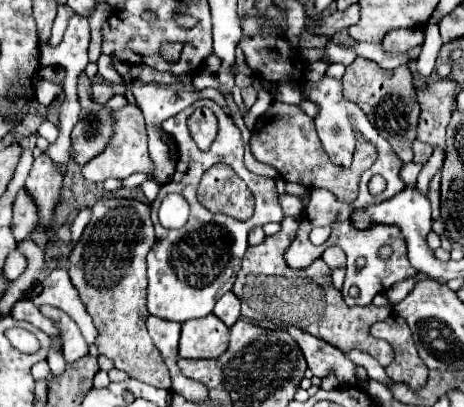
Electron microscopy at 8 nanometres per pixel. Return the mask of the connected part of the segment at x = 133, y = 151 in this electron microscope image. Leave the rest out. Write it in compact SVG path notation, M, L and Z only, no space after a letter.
M124 105L122 109L114 111L112 117L116 117L114 121L114 133L112 139L108 141L106 149L102 153L98 153L96 157L92 157L84 167L82 167L82 175L86 181L92 183L104 183L106 179L114 177L114 179L126 179L132 173L152 173L152 161L148 157L148 135L146 135L146 125L144 125L144 117L142 111L134 105Z

